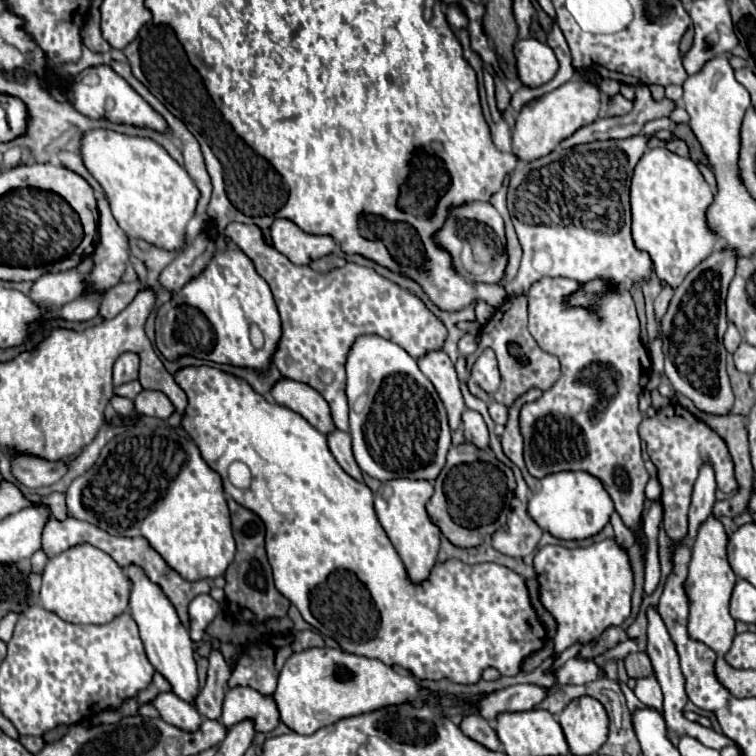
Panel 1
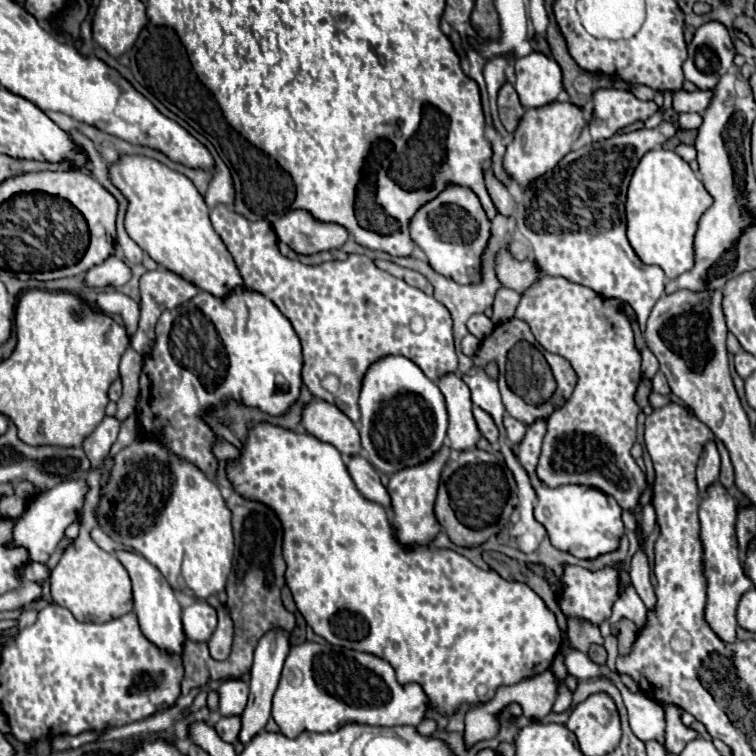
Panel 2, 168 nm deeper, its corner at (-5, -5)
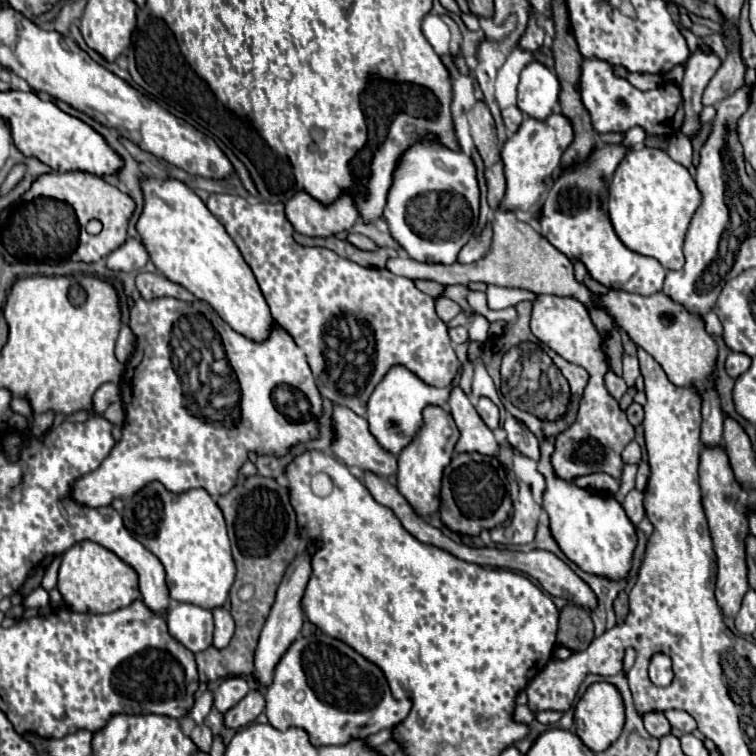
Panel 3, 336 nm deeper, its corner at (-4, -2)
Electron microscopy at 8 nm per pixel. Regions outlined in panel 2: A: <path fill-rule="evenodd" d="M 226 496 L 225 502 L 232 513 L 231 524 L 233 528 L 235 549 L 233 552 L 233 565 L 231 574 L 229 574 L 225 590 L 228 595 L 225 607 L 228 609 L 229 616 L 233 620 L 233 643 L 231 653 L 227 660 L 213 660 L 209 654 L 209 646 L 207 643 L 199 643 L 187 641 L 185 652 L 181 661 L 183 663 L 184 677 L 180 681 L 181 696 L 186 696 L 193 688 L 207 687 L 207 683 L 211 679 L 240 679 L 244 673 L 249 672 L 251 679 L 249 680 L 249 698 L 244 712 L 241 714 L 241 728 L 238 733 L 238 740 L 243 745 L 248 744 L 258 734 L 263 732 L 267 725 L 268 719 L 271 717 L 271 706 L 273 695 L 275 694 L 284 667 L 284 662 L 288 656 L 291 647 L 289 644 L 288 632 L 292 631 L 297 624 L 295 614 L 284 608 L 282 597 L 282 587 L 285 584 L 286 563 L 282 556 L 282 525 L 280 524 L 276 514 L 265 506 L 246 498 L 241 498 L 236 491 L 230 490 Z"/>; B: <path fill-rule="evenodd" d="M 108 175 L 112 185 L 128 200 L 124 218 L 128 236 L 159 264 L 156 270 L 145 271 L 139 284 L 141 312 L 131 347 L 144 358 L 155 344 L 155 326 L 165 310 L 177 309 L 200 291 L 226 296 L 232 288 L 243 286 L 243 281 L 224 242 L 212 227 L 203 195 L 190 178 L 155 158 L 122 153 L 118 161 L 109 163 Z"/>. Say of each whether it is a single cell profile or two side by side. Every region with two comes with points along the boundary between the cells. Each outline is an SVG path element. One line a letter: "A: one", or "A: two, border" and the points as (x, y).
A: two, border (287, 632), (282, 628), (274, 628), (257, 642), (253, 650), (249, 671)
B: two, border (159, 267), (166, 267), (185, 277), (195, 283), (201, 290)

